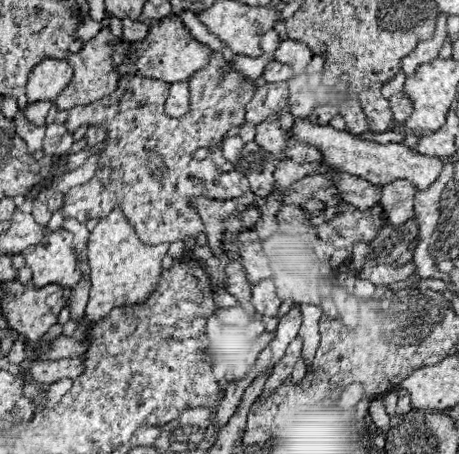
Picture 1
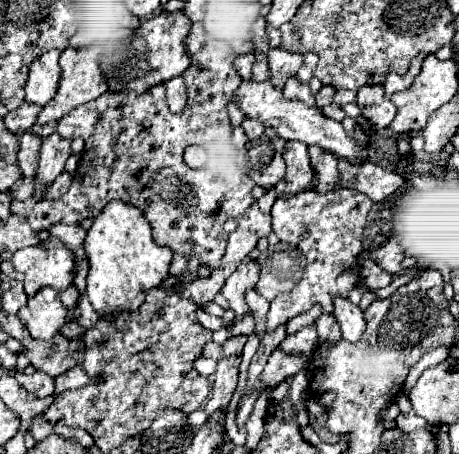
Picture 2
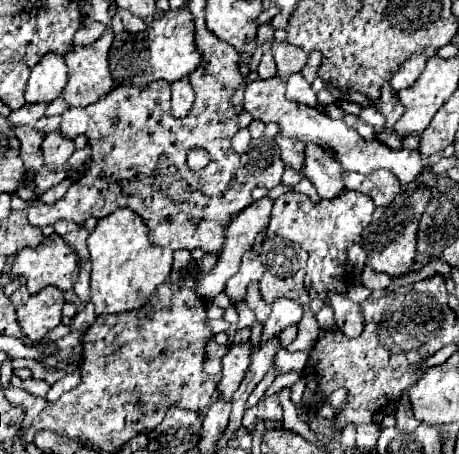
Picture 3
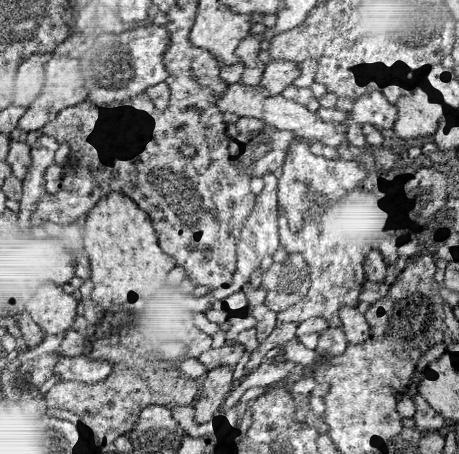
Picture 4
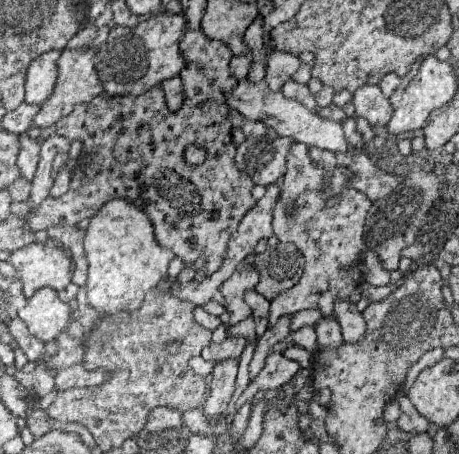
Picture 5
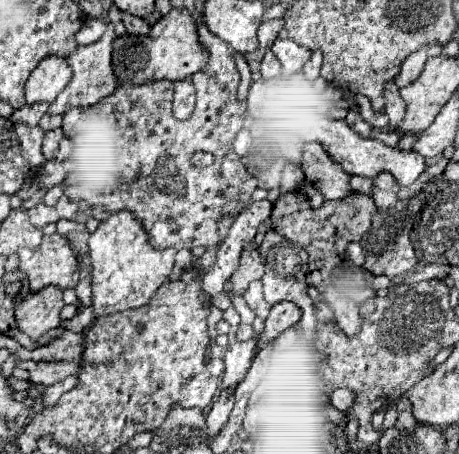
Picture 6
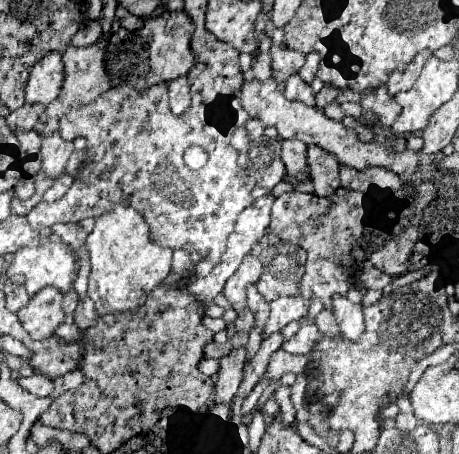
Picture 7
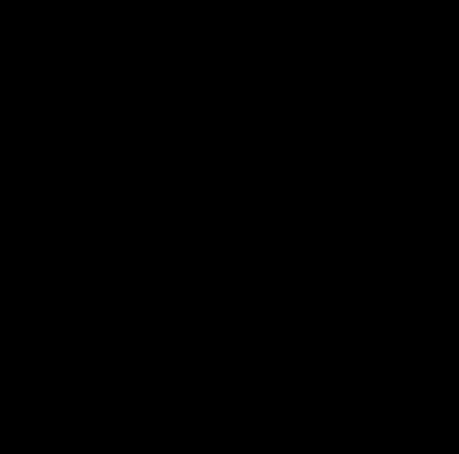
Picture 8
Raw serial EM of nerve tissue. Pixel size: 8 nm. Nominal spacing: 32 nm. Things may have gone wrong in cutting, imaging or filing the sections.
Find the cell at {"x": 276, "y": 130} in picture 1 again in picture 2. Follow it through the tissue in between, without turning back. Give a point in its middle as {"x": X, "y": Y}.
{"x": 300, "y": 176}

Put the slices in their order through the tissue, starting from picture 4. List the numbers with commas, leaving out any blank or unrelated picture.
4, 5, 2, 7, 3, 6, 1

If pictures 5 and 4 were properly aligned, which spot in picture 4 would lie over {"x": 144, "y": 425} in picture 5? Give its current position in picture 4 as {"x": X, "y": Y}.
{"x": 139, "y": 424}

